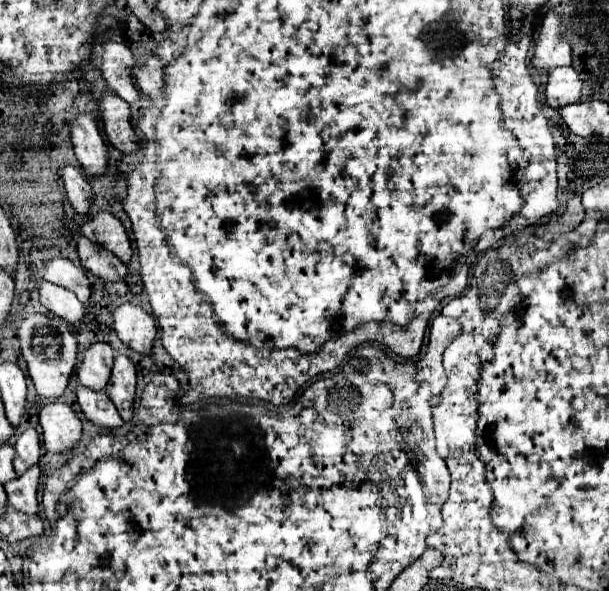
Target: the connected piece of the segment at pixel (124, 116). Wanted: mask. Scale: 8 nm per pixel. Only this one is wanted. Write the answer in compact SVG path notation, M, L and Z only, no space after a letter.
M114 92L104 94L98 104L102 108L104 130L112 146L118 148L122 154L134 154L140 148L140 138L130 124L130 106Z

